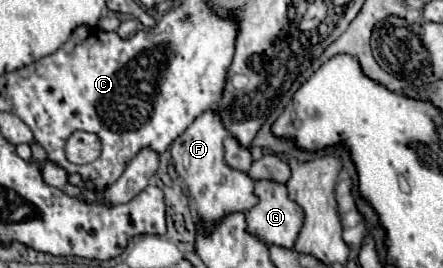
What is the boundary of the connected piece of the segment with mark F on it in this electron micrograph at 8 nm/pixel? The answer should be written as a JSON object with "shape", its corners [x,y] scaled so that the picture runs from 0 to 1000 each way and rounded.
{"shape":[[[458,418],[445,448],[386,537],[386,590],[404,664],[418,672],[418,731],[431,739],[431,791],[445,806],[463,873],[476,873],[490,836],[526,799],[558,791],[580,761],[580,731],[571,724],[571,672],[535,634],[521,634],[503,604],[503,515],[512,485],[503,478],[494,433],[485,418]]]}

